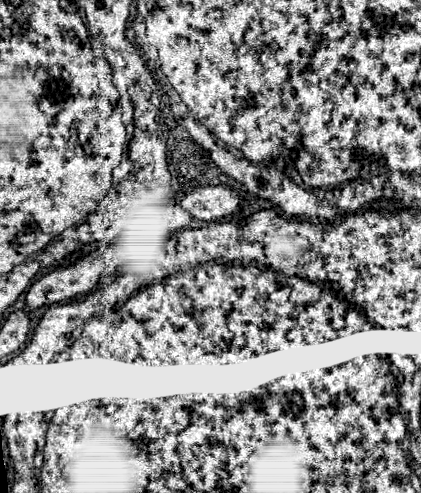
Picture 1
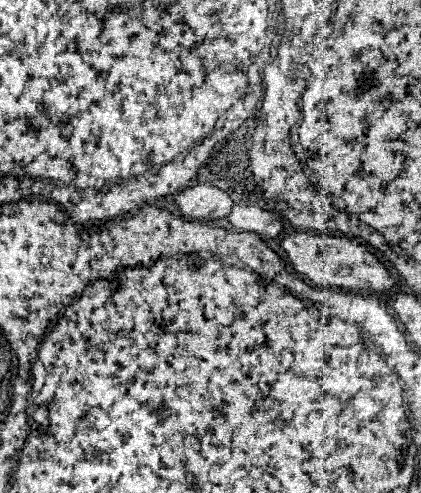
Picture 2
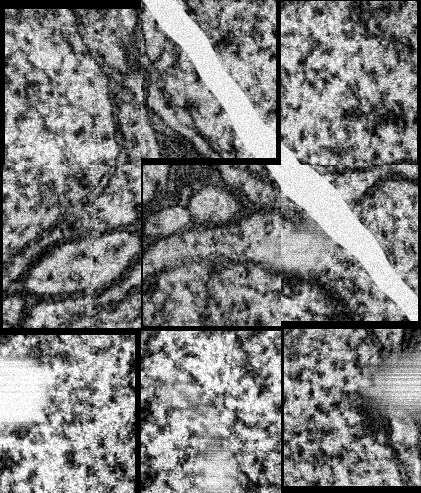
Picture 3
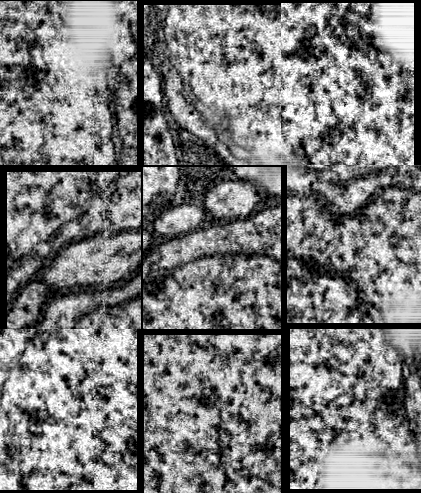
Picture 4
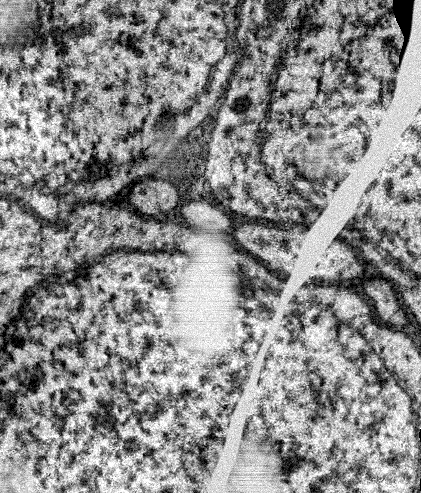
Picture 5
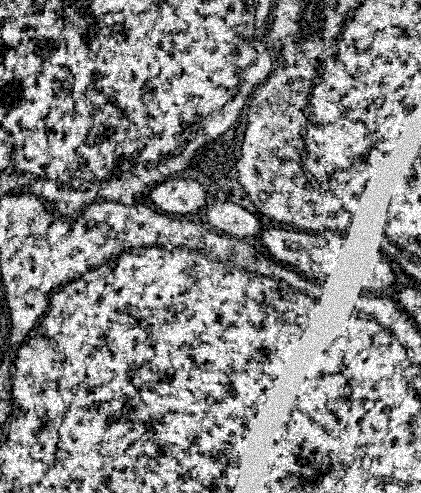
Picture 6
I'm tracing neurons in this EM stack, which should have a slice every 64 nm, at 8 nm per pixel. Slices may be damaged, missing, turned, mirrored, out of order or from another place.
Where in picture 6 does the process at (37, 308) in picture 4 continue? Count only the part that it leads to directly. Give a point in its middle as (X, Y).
(417, 302)

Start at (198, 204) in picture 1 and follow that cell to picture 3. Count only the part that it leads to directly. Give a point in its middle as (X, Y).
(214, 205)

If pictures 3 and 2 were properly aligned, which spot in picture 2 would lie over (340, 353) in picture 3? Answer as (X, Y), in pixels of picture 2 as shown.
(74, 352)

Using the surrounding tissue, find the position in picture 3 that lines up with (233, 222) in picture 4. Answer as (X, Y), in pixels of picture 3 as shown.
(221, 226)

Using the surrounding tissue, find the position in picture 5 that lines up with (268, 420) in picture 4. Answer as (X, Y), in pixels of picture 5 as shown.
(125, 416)

